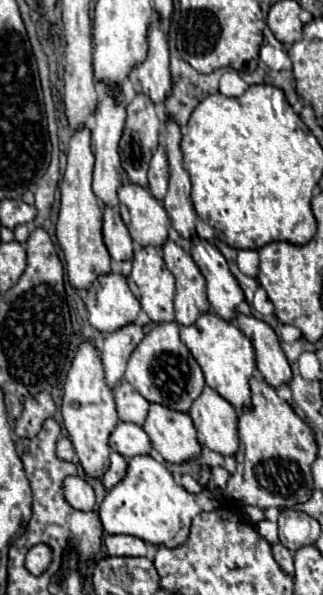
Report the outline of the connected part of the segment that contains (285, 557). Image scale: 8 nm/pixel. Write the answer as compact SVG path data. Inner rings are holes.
M273 544L271 548L273 548L275 562L281 566L283 572L287 572L291 576L293 574L293 556L291 556L291 552L283 544Z

